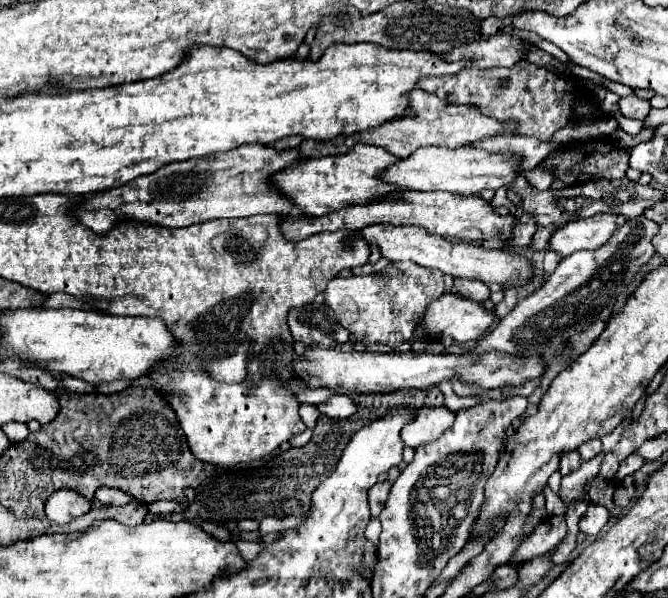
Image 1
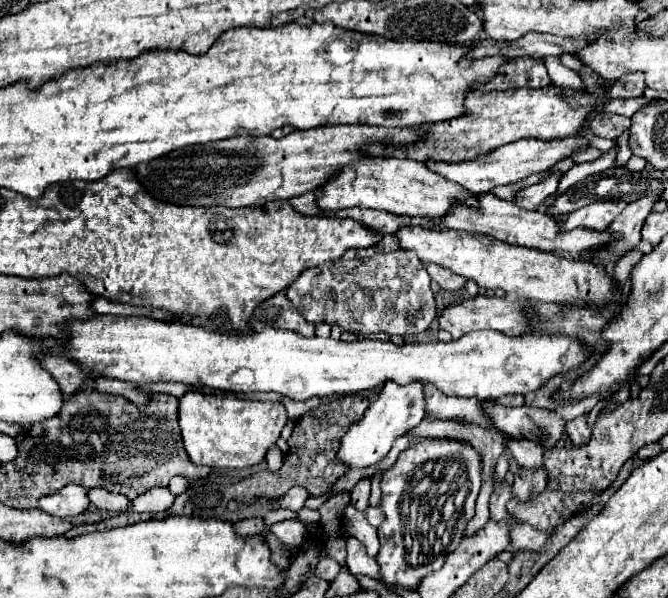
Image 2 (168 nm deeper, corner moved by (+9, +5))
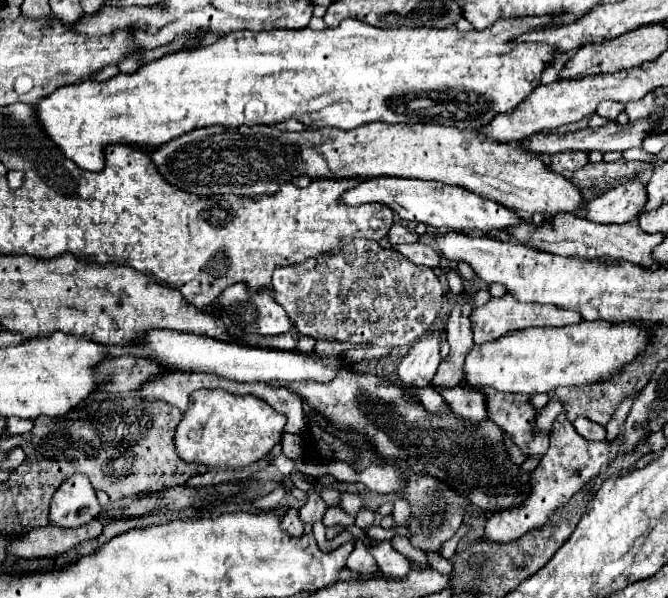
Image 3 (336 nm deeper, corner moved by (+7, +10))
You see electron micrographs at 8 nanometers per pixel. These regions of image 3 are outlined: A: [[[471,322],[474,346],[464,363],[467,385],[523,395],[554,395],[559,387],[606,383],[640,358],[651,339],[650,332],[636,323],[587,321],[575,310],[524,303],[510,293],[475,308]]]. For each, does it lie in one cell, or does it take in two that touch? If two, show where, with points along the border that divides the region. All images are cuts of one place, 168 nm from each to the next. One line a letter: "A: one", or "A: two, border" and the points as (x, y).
A: two, border (582, 320), (558, 326), (526, 327), (520, 330), (509, 331), (499, 338), (474, 345)

